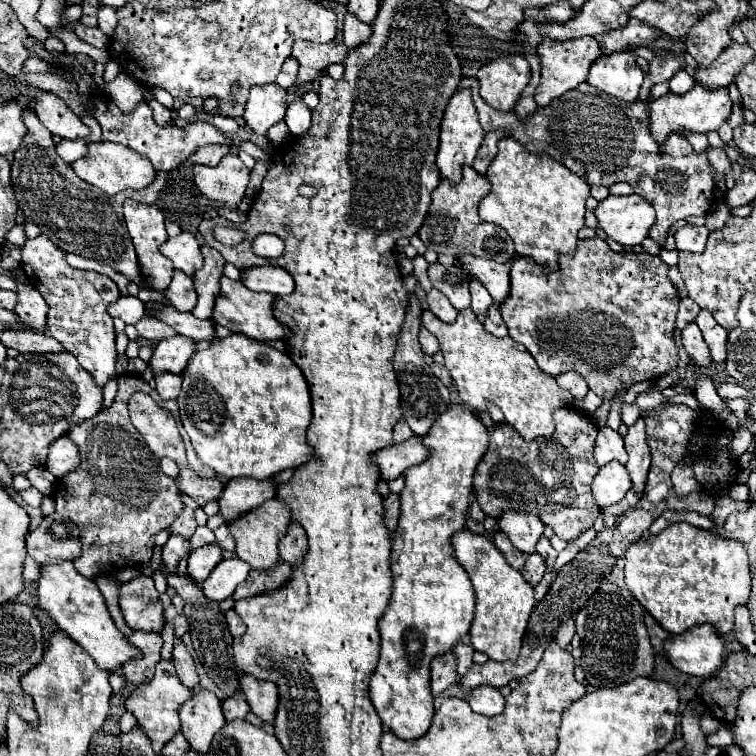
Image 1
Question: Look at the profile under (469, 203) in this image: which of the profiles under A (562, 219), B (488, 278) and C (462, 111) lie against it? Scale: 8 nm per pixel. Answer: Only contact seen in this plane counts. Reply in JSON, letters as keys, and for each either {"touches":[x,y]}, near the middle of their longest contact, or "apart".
{"A":{"touches":[494,223]},"B":{"touches":[484,258]},"C":{"touches":[460,178]}}

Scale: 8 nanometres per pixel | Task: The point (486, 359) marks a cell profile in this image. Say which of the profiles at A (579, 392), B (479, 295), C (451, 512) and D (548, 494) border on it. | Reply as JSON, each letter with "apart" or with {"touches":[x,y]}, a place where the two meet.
{"A":{"touches":[565,389]},"B":{"touches":[475,316]},"C":{"touches":[470,407]},"D":{"touches":[539,437]}}

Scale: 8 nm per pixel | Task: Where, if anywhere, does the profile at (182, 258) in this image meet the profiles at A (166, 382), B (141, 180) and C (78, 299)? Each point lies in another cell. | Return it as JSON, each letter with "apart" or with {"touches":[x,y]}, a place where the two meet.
{"A":"apart","B":"apart","C":"apart"}

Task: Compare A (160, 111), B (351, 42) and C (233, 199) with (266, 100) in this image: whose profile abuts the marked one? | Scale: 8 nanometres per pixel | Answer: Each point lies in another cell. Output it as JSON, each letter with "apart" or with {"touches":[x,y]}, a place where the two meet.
{"A":"apart","B":"apart","C":"apart"}

